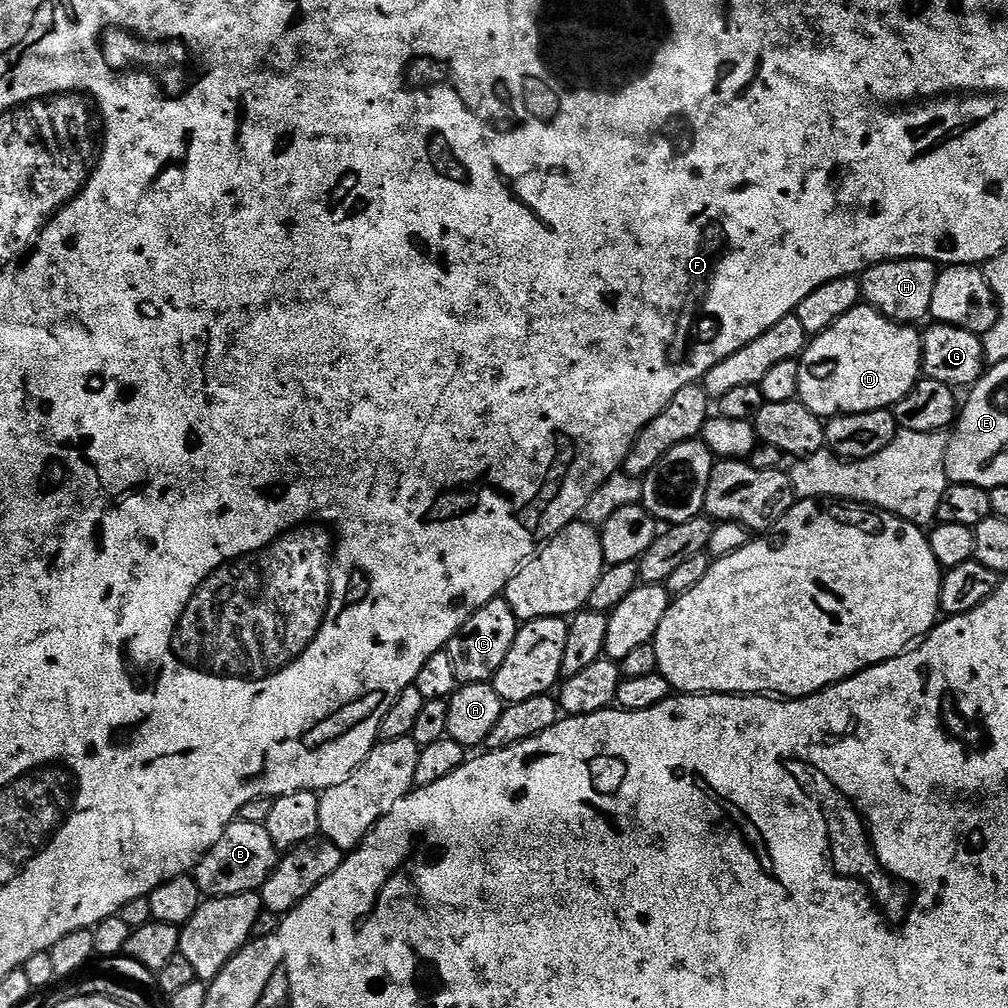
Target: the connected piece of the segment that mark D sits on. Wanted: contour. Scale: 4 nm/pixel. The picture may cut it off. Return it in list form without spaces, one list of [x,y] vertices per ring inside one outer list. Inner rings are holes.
[[[857,306],[842,314],[834,326],[825,332],[811,337],[804,355],[799,357],[800,373],[798,399],[806,405],[814,415],[821,418],[842,416],[845,412],[873,412],[879,408],[891,409],[921,379],[922,346],[921,333],[913,325],[899,324],[886,318],[878,310],[867,306]]]

